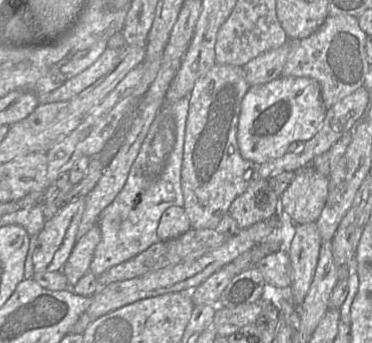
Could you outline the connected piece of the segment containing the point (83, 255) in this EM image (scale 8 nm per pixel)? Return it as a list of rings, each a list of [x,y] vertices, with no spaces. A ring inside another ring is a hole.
[[[98,223],[82,237],[76,238],[75,247],[62,267],[62,272],[68,280],[68,288],[71,289],[89,271],[95,248],[100,240],[101,232]]]

